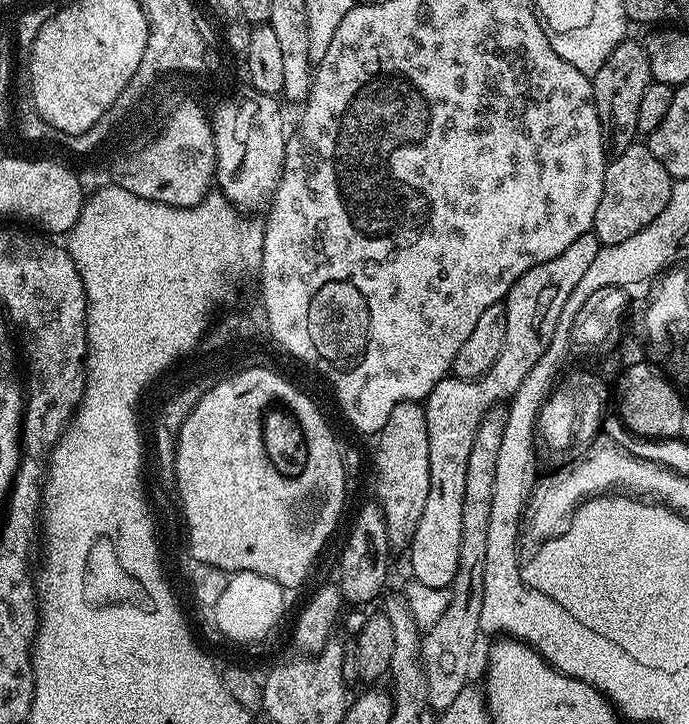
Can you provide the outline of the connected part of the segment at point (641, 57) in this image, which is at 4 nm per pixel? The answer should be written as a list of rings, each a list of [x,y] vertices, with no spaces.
[[[625,38],[621,44],[614,46],[610,58],[602,62],[602,70],[598,70],[590,78],[594,106],[598,110],[598,122],[602,126],[602,146],[605,157],[611,158],[622,154],[631,144],[638,140],[638,105],[642,103],[642,94],[649,84],[653,83],[650,70],[650,58],[646,54],[643,43],[638,39]]]

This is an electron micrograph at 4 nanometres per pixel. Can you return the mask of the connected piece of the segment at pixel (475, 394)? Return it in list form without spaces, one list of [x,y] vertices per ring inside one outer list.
[[[595,232],[582,234],[570,242],[558,258],[542,262],[508,292],[503,301],[506,310],[506,342],[502,342],[502,354],[498,362],[490,366],[485,376],[478,380],[460,380],[451,374],[439,380],[423,401],[426,410],[426,434],[430,434],[430,498],[422,509],[422,518],[410,545],[414,580],[423,586],[447,589],[452,583],[458,566],[458,544],[462,542],[462,490],[466,490],[466,461],[470,458],[470,446],[474,446],[474,434],[482,418],[501,402],[513,399],[518,386],[525,381],[542,357],[554,335],[558,317],[566,298],[574,294],[574,286],[586,275],[586,269],[598,258],[601,243]]]

